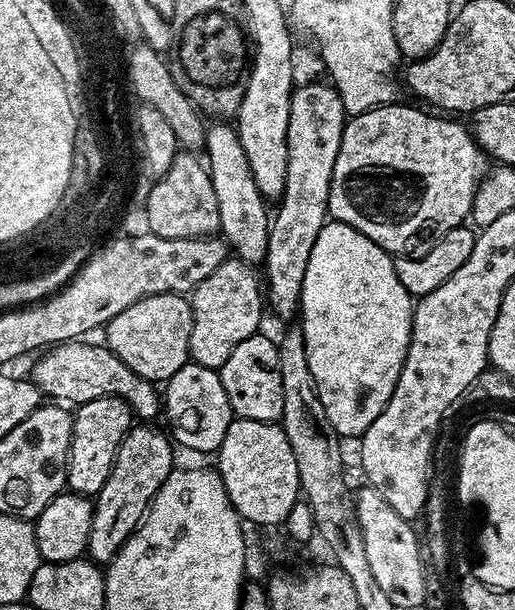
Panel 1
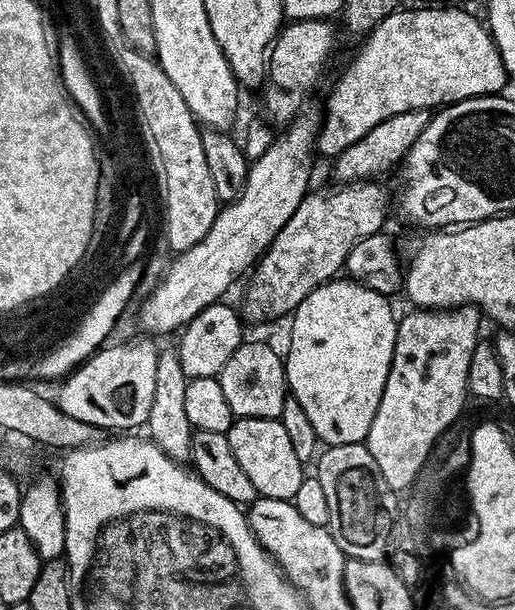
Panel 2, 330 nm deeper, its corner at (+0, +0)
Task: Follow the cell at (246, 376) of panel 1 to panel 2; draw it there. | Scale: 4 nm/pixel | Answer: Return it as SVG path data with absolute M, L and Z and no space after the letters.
M252 338L245 339L238 350L234 350L230 362L222 366L218 379L222 394L226 394L226 402L230 402L233 417L280 419L284 400L290 393L284 373L284 356L276 353L270 345Z

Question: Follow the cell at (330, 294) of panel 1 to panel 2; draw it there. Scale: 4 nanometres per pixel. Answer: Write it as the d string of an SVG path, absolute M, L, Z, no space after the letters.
M333 278L313 290L291 313L292 337L288 340L288 352L284 356L288 390L298 406L306 410L306 418L310 418L310 426L314 426L317 441L325 445L362 444L367 441L370 422L374 422L374 414L378 414L382 390L386 390L386 378L394 358L398 316L392 313L388 304L391 304L389 297L362 286L356 280Z

